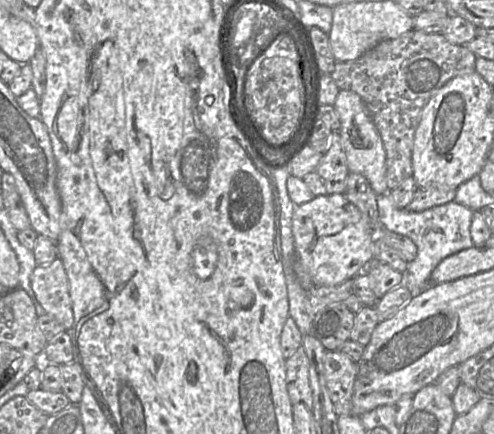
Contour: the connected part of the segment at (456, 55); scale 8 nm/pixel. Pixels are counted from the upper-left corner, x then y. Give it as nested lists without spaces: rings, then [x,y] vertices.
[[[413,28],[397,38],[380,42],[355,60],[336,62],[331,73],[335,84],[340,90],[350,90],[361,97],[380,134],[386,152],[386,182],[390,191],[413,175],[412,149],[422,109],[448,81],[475,72],[476,60],[477,56],[465,45],[450,43],[442,33],[425,33]]]

